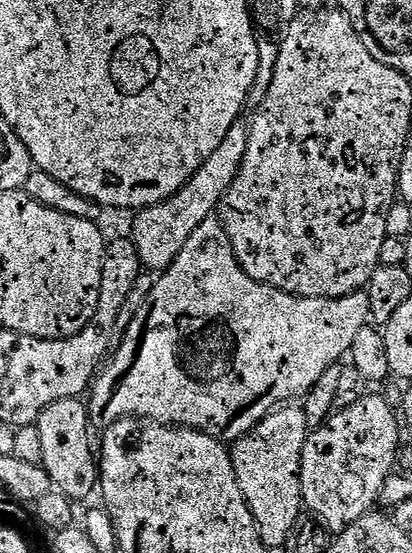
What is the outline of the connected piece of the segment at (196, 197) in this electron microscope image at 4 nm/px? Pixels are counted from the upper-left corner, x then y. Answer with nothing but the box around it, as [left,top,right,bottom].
[131,123,248,274]

